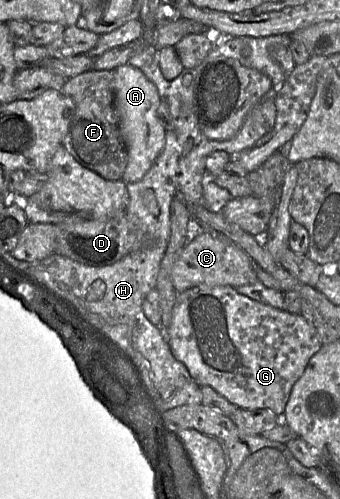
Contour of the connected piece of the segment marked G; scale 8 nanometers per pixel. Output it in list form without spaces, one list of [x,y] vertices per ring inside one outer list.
[[[200,285],[178,292],[173,307],[172,320],[165,331],[165,336],[175,358],[186,366],[191,377],[200,387],[212,387],[217,393],[239,408],[246,410],[267,409],[276,415],[280,415],[285,411],[293,385],[303,374],[310,358],[317,353],[322,346],[315,328],[300,314],[291,314],[285,310],[279,310],[270,305],[252,300],[240,294],[231,286]]]

